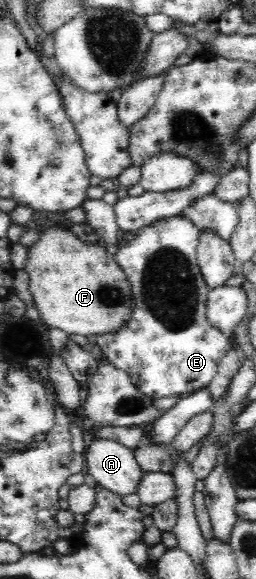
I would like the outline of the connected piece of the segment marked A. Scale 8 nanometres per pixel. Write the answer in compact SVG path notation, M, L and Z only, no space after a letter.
M95 437L83 453L86 464L84 472L91 474L97 485L110 489L111 492L121 497L135 493L139 486L140 471L134 457L134 449L106 437Z

